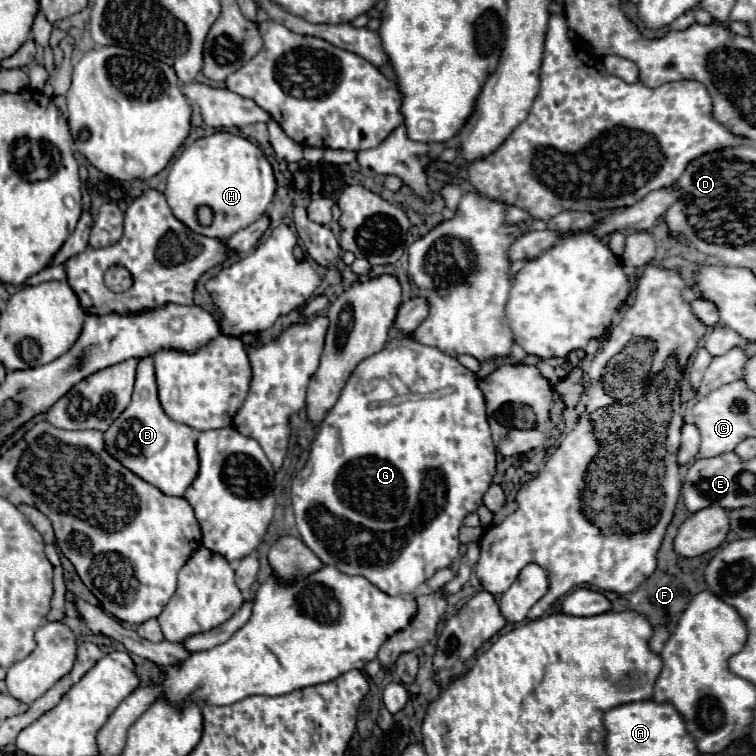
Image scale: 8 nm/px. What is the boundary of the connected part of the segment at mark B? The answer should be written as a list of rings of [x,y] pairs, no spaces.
[[[143,357],[137,363],[137,377],[135,377],[135,391],[129,407],[111,423],[105,431],[105,445],[107,451],[121,459],[121,463],[139,475],[143,481],[151,483],[165,495],[183,497],[185,489],[193,483],[199,471],[199,457],[195,449],[195,431],[187,425],[175,423],[163,411],[157,399],[155,383],[155,369],[153,357]]]

